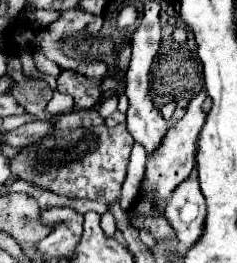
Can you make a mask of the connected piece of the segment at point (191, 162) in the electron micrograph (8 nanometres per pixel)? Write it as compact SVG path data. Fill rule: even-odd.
M205 92L203 94L197 94L189 108L187 108L187 114L175 124L175 128L171 126L165 134L165 138L161 140L159 148L155 148L155 152L147 158L147 164L145 164L145 176L141 180L141 190L143 194L153 194L153 206L161 206L163 202L167 202L167 198L171 196L171 192L183 182L189 178L191 170L195 168L195 150L197 150L197 136L199 136L199 130L205 122L205 114L201 112L201 104L205 100Z

